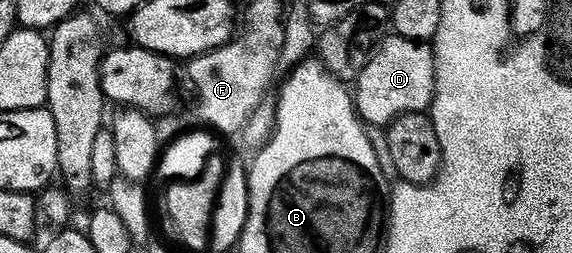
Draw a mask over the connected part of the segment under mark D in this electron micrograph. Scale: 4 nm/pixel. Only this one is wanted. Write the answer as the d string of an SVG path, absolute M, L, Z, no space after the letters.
M395 35L385 36L384 40L373 48L371 57L354 82L357 114L361 122L369 126L387 126L389 121L403 113L423 113L431 106L435 93L436 55L433 46L426 41Z

